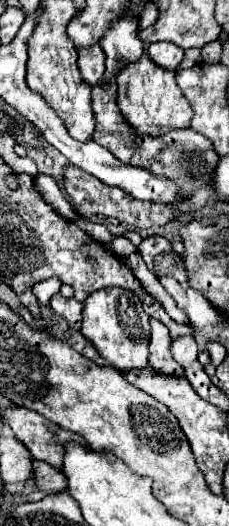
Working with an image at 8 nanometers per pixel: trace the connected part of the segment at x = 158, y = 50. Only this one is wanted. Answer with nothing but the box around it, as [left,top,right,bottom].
[149,43,183,69]

